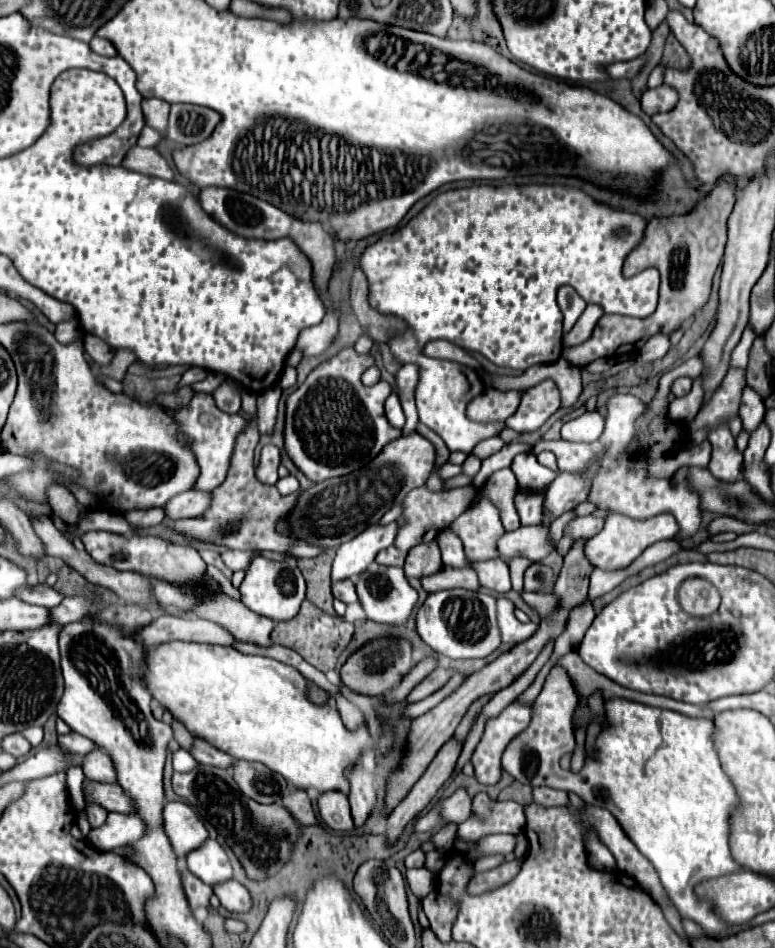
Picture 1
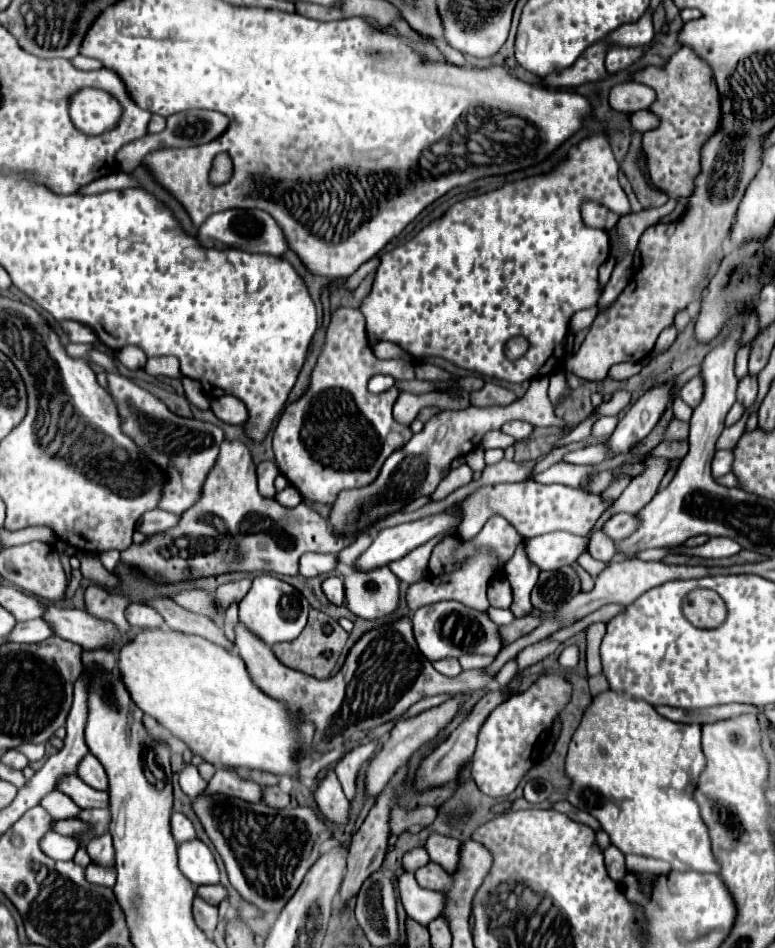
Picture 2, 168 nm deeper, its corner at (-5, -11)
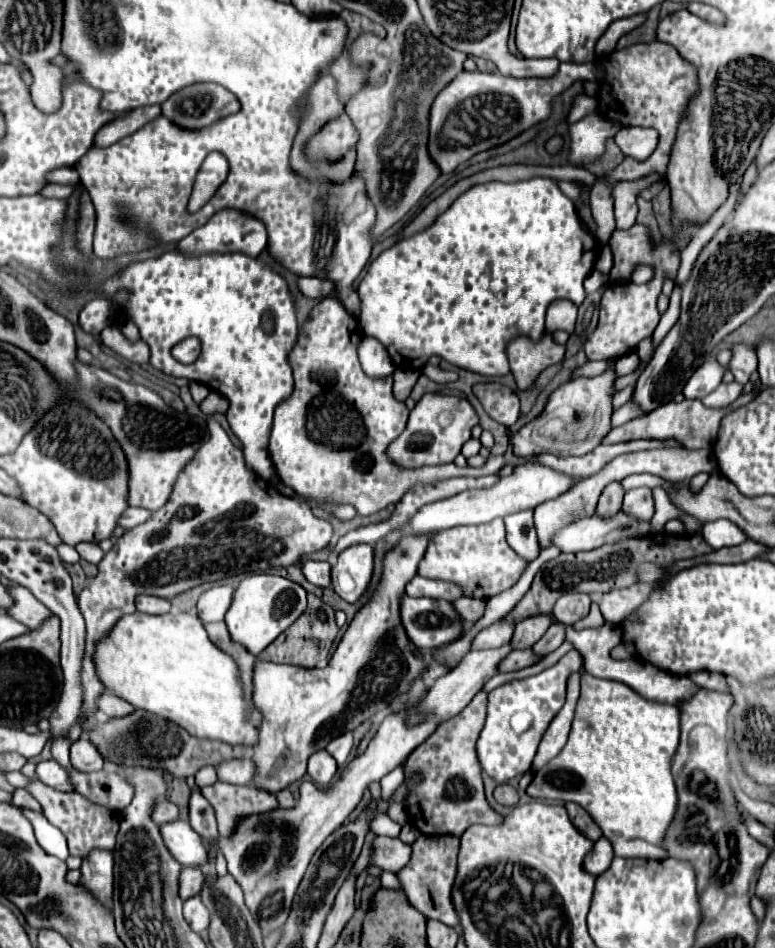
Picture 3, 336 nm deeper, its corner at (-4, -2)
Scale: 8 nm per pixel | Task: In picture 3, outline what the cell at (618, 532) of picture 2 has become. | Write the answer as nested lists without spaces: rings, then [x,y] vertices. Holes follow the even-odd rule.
[[[635,488],[623,498],[623,512],[637,522],[649,522],[653,516],[653,496],[649,488]]]

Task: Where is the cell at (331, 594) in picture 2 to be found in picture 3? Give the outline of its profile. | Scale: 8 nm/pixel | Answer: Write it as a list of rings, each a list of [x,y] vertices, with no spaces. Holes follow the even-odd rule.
[[[303,562],[303,574],[305,578],[321,588],[331,588],[331,564],[329,562]]]

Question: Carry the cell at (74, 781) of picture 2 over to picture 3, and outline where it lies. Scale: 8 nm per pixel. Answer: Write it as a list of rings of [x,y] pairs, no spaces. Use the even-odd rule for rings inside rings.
[[[55,760],[39,762],[37,776],[39,776],[39,780],[43,780],[43,784],[49,784],[51,788],[57,788],[61,792],[75,792],[75,786],[69,778],[69,772]]]

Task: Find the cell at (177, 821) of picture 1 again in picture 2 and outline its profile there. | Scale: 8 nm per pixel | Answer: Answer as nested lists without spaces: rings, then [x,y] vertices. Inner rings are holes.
[[[172,813],[172,821],[170,821],[170,827],[172,827],[172,835],[178,843],[184,843],[184,841],[190,841],[190,839],[196,839],[196,833],[194,833],[194,825],[192,821],[182,815],[182,813]]]

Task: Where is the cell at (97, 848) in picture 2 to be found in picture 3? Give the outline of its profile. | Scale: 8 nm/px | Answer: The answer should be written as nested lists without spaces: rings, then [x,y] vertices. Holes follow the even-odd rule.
[[[93,848],[81,864],[81,882],[91,890],[103,904],[109,904],[113,892],[113,854],[111,850]]]

